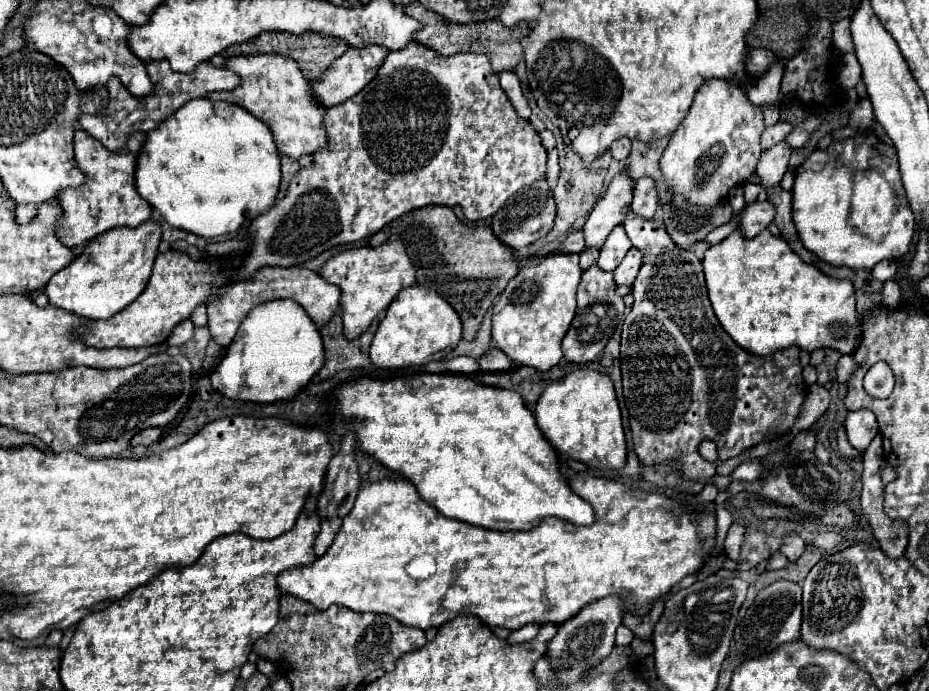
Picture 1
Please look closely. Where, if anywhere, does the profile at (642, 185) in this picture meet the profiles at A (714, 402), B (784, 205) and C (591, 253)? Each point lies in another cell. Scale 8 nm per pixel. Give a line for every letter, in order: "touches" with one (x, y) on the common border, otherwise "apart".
A: touches (640, 216)
B: apart
C: apart

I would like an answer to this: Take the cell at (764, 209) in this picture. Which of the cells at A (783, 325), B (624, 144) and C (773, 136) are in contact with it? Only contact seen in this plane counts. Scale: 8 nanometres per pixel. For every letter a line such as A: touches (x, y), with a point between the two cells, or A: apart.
A: touches (748, 237)
B: apart
C: apart

